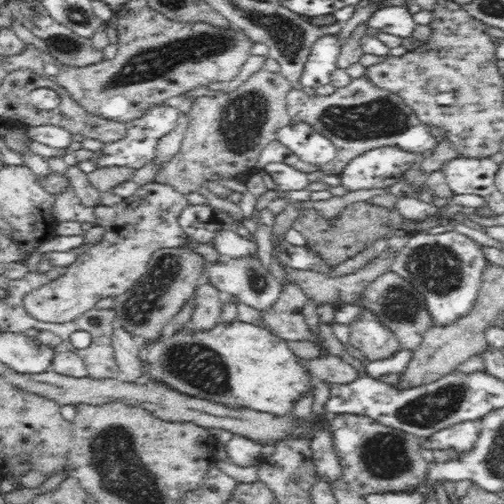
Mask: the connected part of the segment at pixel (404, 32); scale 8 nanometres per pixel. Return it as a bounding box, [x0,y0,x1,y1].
[367,6,418,38]

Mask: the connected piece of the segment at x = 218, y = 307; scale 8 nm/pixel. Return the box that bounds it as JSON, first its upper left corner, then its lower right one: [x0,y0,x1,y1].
[188,281,224,331]

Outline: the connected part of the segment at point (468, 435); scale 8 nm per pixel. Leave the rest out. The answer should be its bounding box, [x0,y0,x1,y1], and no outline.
[421,421,479,454]

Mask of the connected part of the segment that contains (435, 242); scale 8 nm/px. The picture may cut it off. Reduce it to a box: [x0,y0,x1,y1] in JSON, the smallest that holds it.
[392,231,489,324]

